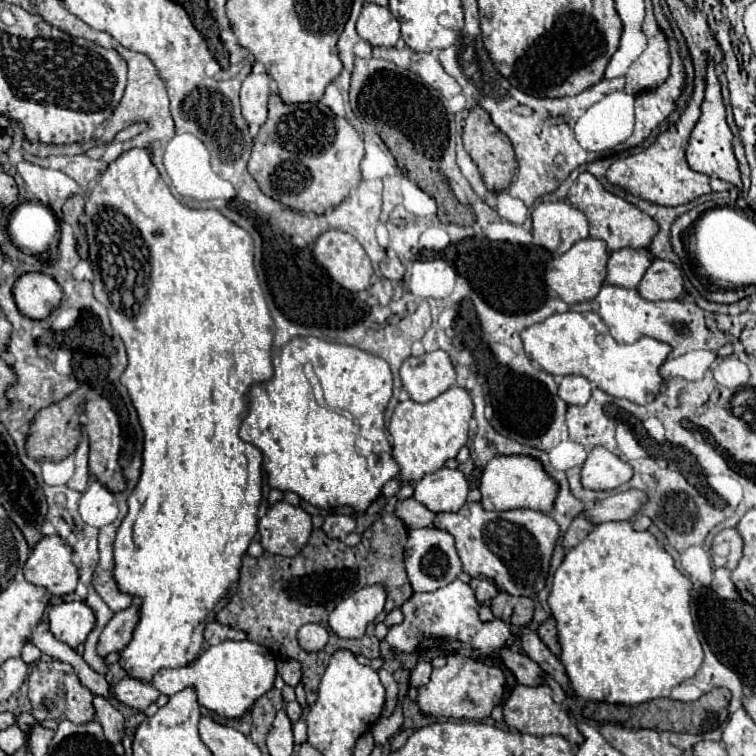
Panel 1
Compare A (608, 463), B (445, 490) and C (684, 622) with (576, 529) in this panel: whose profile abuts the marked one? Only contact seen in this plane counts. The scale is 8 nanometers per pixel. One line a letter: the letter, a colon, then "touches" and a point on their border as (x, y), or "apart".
A: apart
B: apart
C: touches (582, 539)

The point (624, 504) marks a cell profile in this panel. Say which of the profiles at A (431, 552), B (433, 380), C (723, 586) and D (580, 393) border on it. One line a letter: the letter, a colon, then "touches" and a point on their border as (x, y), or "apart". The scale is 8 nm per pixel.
A: apart
B: apart
C: apart
D: apart

